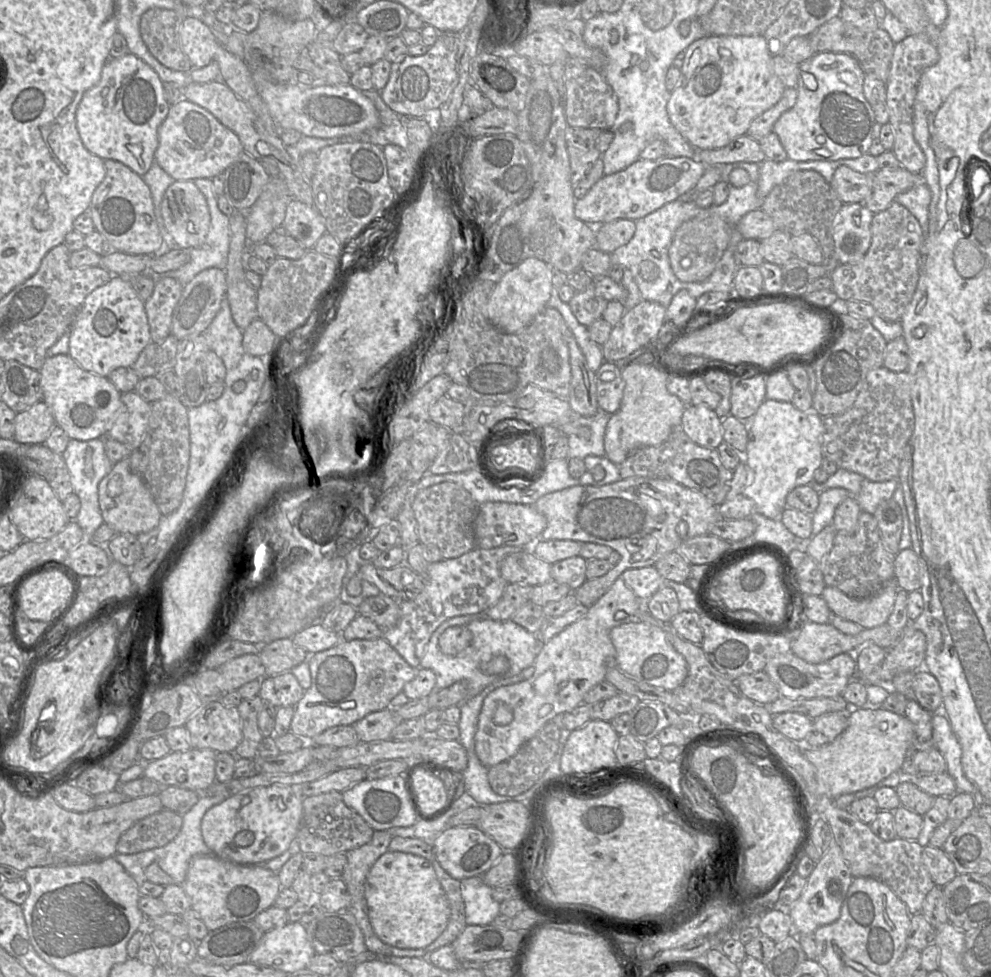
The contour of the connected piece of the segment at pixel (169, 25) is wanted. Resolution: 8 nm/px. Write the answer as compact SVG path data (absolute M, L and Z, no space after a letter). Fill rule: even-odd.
M150 8L140 19L140 33L150 53L165 67L182 72L190 72L193 67L180 48L179 30L183 19L180 14L165 8Z

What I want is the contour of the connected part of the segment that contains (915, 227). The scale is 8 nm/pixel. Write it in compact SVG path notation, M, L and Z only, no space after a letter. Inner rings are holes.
M895 200L890 206L873 215L871 244L865 256L856 263L839 264L831 273L833 292L843 301L866 302L874 307L876 314L889 322L897 322L911 302L919 280L920 250L924 232L917 218Z

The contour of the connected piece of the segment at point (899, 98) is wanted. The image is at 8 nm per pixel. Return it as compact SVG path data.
M909 35L894 46L889 76L886 81L886 105L889 109L889 123L894 129L892 152L901 166L911 173L921 173L926 164L926 157L913 133L914 102L917 88L923 72L935 65L939 52L935 44L925 35Z

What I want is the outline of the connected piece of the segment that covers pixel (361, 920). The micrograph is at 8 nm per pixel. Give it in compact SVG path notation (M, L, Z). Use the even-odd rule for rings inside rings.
M386 830L374 831L371 840L359 847L347 851L347 863L342 874L342 880L345 882L348 892L351 896L351 902L348 911L355 917L357 925L359 926L363 936L367 951L375 954L376 956L394 956L392 954L393 947L384 943L375 934L372 925L369 921L368 909L365 899L365 880L370 868L376 862L376 860L385 852L388 851L389 843L392 836Z

